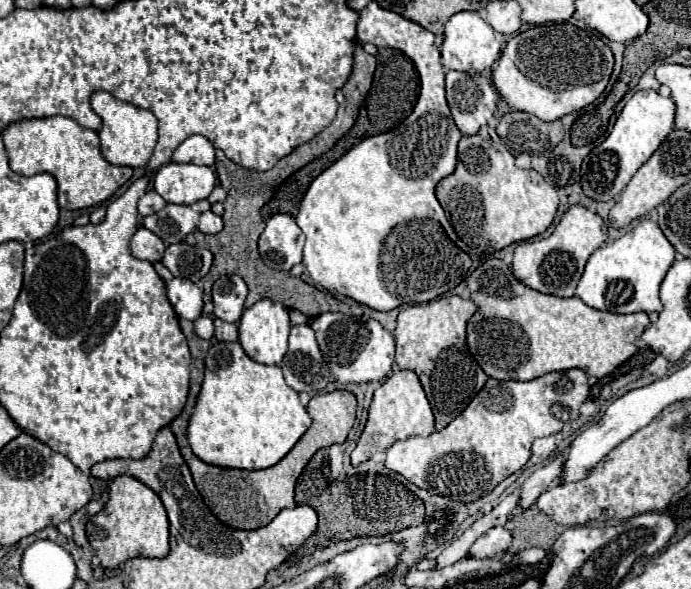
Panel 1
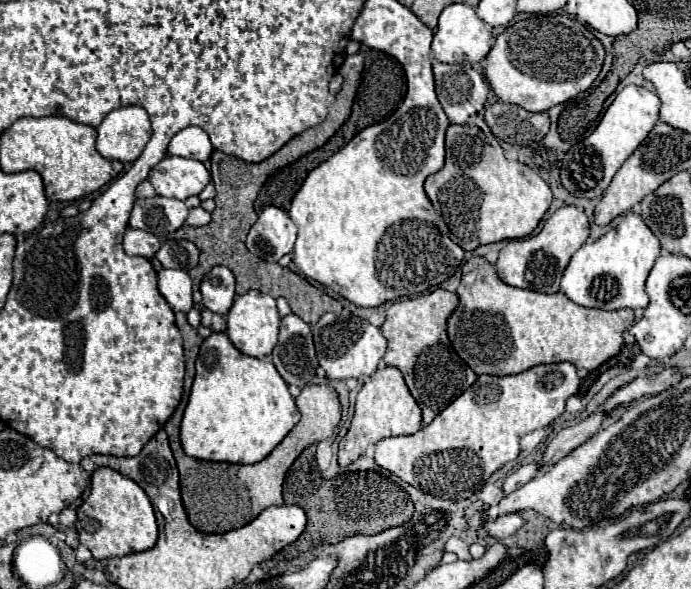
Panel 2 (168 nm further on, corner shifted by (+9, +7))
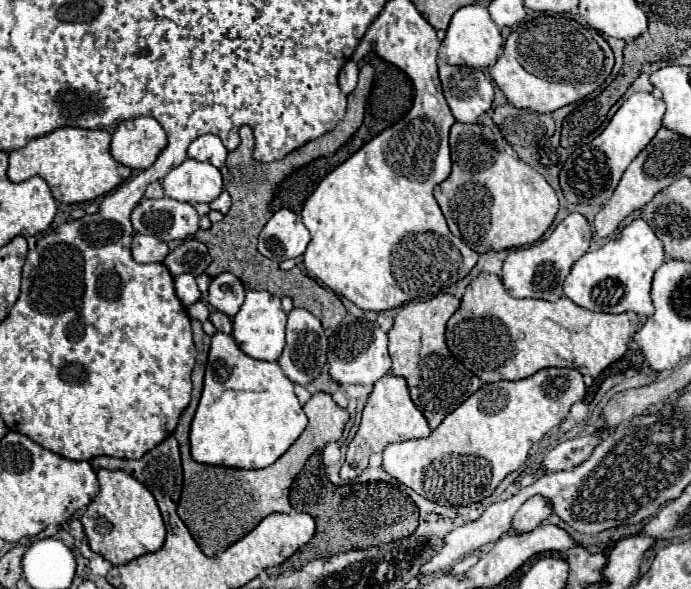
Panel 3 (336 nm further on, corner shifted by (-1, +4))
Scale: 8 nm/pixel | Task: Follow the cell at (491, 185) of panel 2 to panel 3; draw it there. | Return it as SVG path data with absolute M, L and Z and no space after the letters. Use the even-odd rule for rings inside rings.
M454 123L450 129L450 151L452 173L446 181L434 187L434 197L453 235L461 237L476 253L486 253L530 245L546 233L558 213L558 197L546 179L516 155L500 131L492 131L480 124Z

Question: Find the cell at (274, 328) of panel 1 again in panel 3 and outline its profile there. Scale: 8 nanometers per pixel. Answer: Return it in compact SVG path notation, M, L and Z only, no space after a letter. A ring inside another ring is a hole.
M246 291L242 307L234 315L232 335L236 345L252 359L278 361L284 349L284 329L286 329L286 313L282 311L280 297L274 297L268 291Z

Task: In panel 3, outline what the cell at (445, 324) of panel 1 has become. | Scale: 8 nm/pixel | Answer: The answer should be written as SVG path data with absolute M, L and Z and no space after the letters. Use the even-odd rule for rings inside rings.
M446 293L428 301L410 301L400 307L392 329L388 331L392 375L406 379L410 397L426 417L430 429L436 429L448 413L452 413L482 387L482 381L474 373L470 373L460 361L454 361L444 341L446 321L456 313L458 307L460 299Z

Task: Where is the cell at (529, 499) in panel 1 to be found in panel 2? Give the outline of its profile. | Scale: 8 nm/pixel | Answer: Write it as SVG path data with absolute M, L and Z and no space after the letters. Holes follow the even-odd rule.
M596 412L588 416L586 420L578 422L576 426L562 428L548 444L540 460L540 472L544 472L548 466L562 460L566 454L570 454L574 448L578 448L582 442L586 442L590 436L594 436L604 424L608 422L608 416L604 412Z

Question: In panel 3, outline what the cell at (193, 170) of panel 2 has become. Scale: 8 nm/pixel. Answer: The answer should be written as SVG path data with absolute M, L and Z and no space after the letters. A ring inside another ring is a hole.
M186 159L162 179L164 193L176 201L212 203L222 193L222 175L210 163Z

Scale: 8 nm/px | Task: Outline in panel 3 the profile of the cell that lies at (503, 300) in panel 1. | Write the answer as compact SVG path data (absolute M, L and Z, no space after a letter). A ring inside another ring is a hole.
M480 273L466 287L458 311L448 321L446 345L484 383L526 379L546 367L572 367L582 375L598 377L626 353L628 341L638 327L638 317L632 311L620 315L594 313L578 307L568 297L554 303L516 299L504 289L498 275Z

